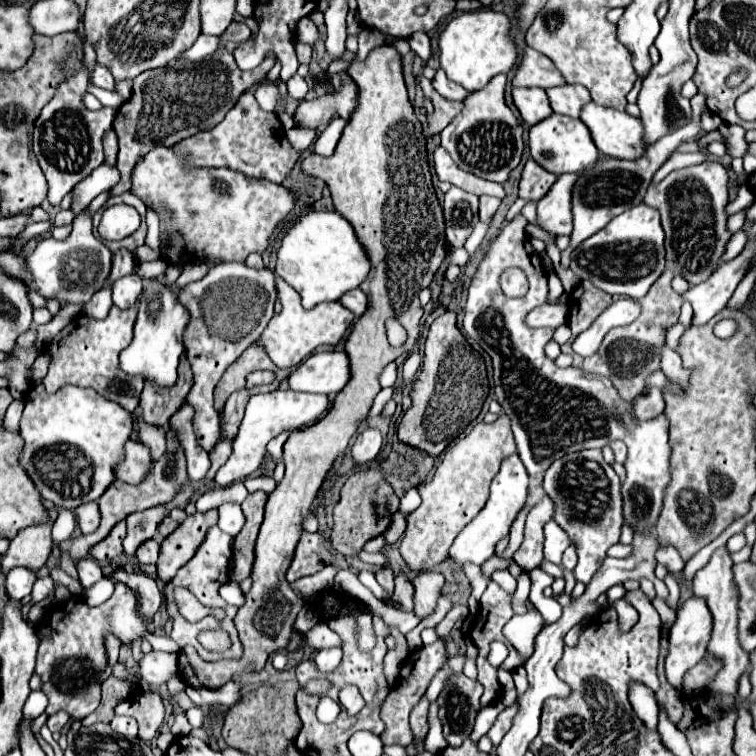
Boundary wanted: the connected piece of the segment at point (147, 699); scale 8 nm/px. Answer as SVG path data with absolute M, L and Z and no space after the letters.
M139 690L127 702L119 704L115 712L133 716L139 724L139 738L145 742L151 742L157 736L165 716L163 700L157 690Z

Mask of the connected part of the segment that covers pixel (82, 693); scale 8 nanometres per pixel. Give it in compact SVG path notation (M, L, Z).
M115 584L111 598L101 606L87 606L85 600L69 600L53 608L45 618L45 624L51 626L51 640L43 640L39 644L37 654L37 668L35 672L43 678L43 692L49 698L47 714L55 714L65 710L73 716L73 720L83 720L89 716L101 700L101 674L107 668L107 654L105 654L105 632L114 634L122 645L127 642L147 638L152 649L168 653L177 653L179 648L169 636L155 636L151 634L141 616L137 614L137 600L133 590L125 584Z

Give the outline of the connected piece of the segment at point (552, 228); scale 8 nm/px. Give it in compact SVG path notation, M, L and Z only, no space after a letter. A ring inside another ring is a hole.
M561 174L557 182L551 186L547 196L537 202L537 218L539 224L553 234L571 234L573 216L571 216L571 192L575 180L581 174Z

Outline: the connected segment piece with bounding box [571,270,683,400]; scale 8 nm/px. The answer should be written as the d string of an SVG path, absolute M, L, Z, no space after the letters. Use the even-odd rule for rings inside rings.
M665 270L663 276L651 286L651 290L637 300L641 304L641 316L629 326L613 328L613 332L607 332L599 350L593 356L581 358L577 354L571 354L573 366L583 368L585 372L591 372L591 374L607 376L611 382L615 382L615 388L623 400L633 400L635 396L639 396L643 392L645 376L659 368L657 346L663 344L665 330L679 320L683 296L671 288L671 278L673 278L673 272Z

